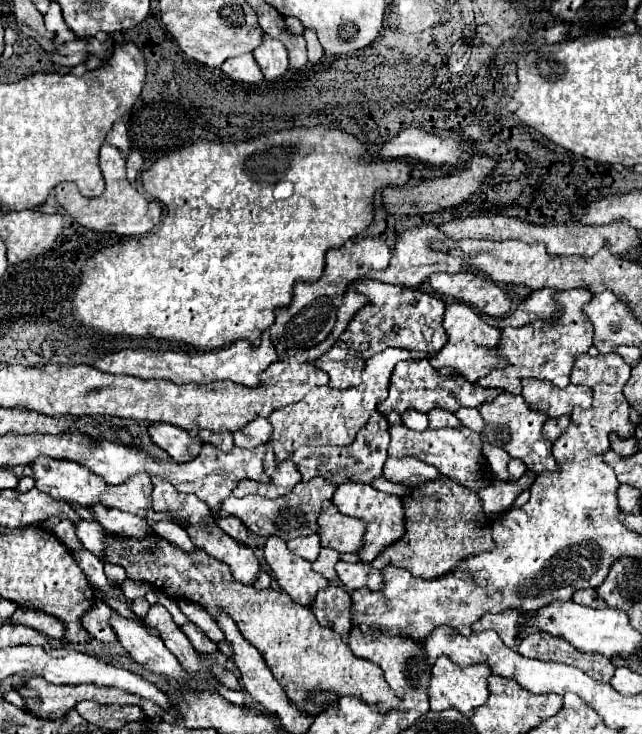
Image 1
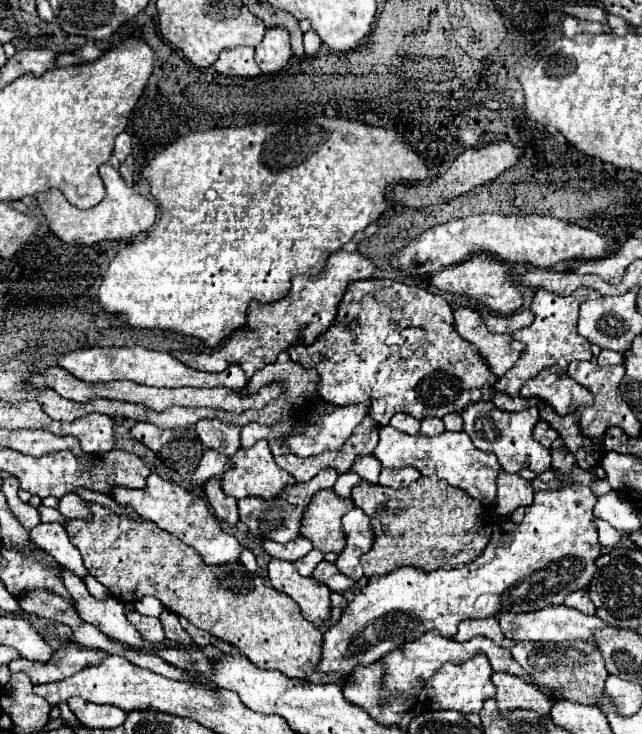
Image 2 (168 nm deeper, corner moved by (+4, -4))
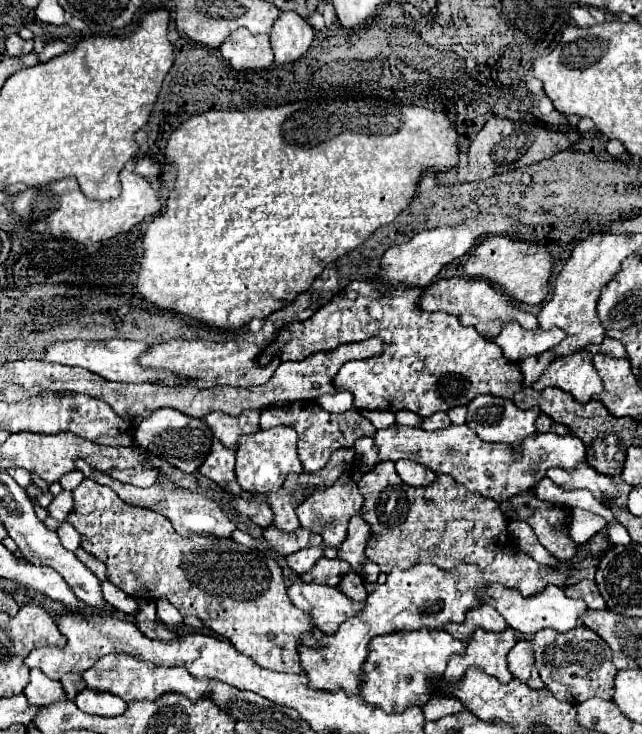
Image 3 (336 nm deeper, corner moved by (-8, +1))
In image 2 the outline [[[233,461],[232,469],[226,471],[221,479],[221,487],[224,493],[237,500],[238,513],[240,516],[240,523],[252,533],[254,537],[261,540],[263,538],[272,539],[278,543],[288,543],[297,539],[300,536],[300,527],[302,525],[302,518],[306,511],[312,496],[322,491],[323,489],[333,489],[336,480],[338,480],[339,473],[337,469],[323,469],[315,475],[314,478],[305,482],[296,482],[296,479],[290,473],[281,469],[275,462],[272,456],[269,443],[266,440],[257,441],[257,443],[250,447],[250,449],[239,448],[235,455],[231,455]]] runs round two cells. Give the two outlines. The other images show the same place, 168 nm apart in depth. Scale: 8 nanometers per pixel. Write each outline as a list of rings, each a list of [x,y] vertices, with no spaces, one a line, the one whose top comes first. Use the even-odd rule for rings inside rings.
[[[266,440],[257,441],[250,449],[239,448],[235,455],[231,455],[232,469],[226,471],[221,479],[221,487],[224,493],[236,500],[259,497],[260,500],[269,500],[283,494],[287,485],[296,482],[290,473],[281,469],[272,456],[269,443]]]
[[[323,469],[314,478],[305,482],[295,482],[287,485],[283,494],[269,500],[260,500],[259,497],[248,497],[237,500],[240,523],[252,533],[254,537],[272,539],[278,543],[288,543],[300,536],[302,518],[312,496],[323,489],[333,489],[339,473],[337,469]]]

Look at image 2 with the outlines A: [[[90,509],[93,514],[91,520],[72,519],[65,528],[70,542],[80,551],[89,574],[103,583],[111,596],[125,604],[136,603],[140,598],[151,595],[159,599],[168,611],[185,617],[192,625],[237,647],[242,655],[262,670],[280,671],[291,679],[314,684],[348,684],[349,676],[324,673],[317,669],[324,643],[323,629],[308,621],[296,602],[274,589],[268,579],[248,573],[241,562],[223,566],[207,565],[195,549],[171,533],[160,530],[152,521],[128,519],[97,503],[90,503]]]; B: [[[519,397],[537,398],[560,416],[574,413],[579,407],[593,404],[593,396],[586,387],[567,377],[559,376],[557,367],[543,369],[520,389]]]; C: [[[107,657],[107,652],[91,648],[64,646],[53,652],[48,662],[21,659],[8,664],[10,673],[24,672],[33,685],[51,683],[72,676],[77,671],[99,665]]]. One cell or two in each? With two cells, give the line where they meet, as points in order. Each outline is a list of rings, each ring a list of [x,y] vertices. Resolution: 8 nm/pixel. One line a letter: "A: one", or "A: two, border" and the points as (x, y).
A: one
B: one
C: one

